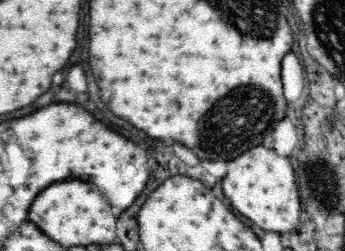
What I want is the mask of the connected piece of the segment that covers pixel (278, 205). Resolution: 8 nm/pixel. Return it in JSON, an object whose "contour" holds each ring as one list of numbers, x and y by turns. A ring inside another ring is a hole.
{"contour":[[256,146,236,160,228,162,228,174,224,178,224,194,232,206,250,222,264,230,288,232,298,222,300,200,296,190,296,176,288,158,280,158,274,150]]}

